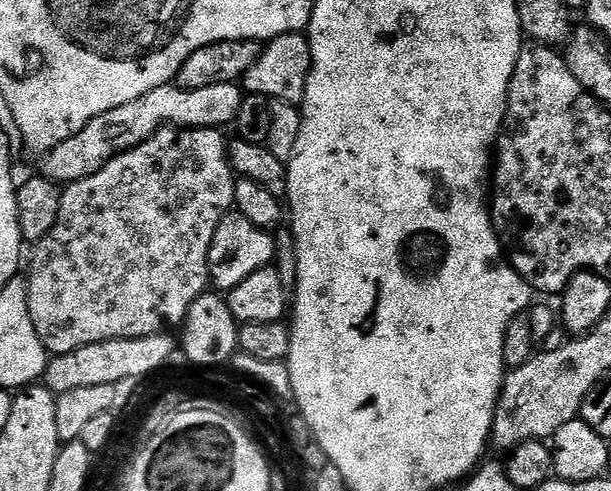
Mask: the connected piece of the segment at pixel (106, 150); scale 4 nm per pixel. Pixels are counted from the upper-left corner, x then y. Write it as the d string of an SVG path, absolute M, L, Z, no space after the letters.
M237 83L207 85L207 89L183 89L176 85L151 89L151 93L143 93L143 97L135 97L135 101L119 105L119 109L99 113L75 137L67 137L67 141L51 148L40 160L40 174L52 183L68 185L99 173L116 155L135 150L164 127L225 129L228 123L236 124L242 98L243 91Z

